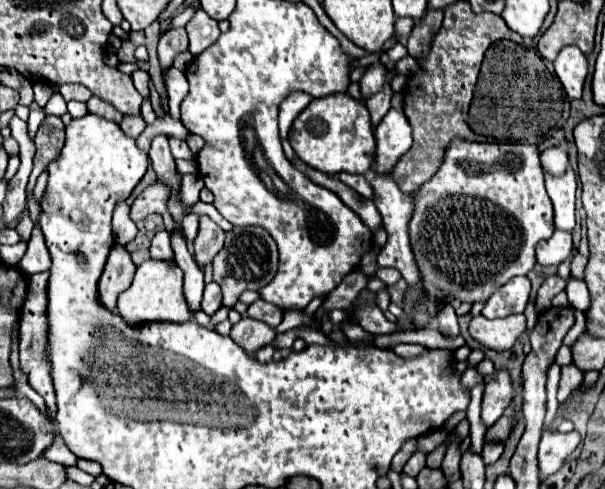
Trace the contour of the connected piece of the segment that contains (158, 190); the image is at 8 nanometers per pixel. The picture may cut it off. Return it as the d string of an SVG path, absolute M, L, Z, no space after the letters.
M157 180L149 188L145 188L143 194L137 196L135 202L131 204L131 220L133 222L139 222L139 220L145 220L149 214L159 212L165 218L165 228L171 232L173 222L171 222L171 216L167 212L167 206L165 206L167 196L169 196L169 190Z

